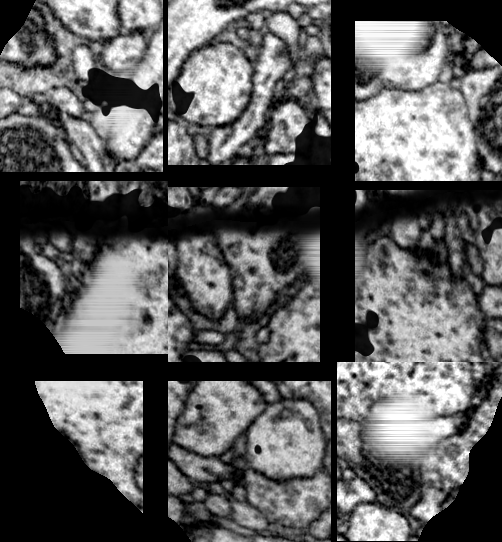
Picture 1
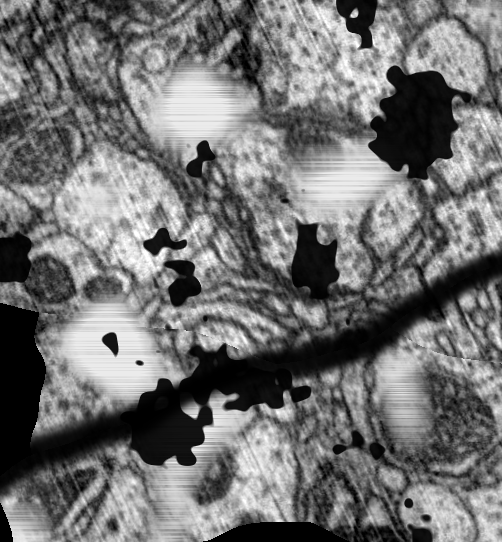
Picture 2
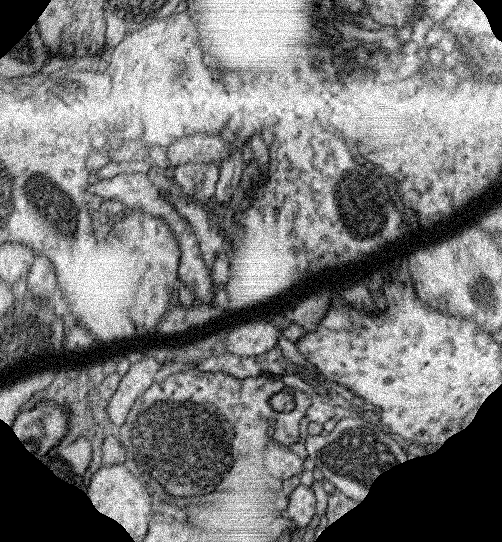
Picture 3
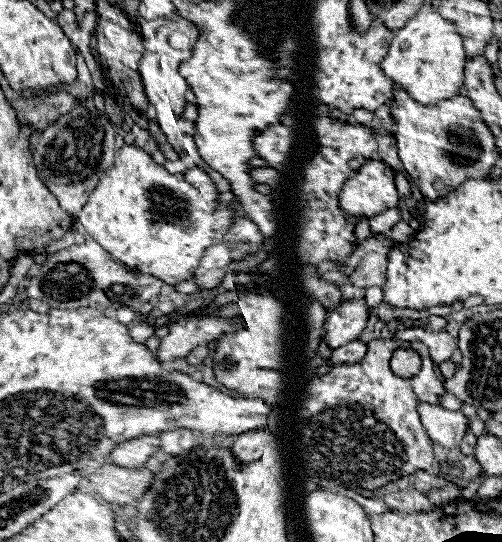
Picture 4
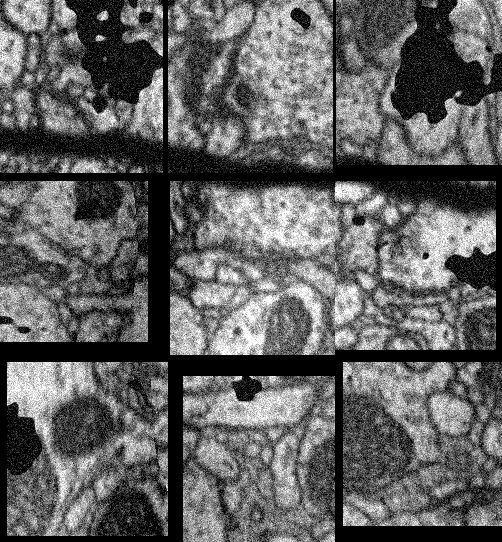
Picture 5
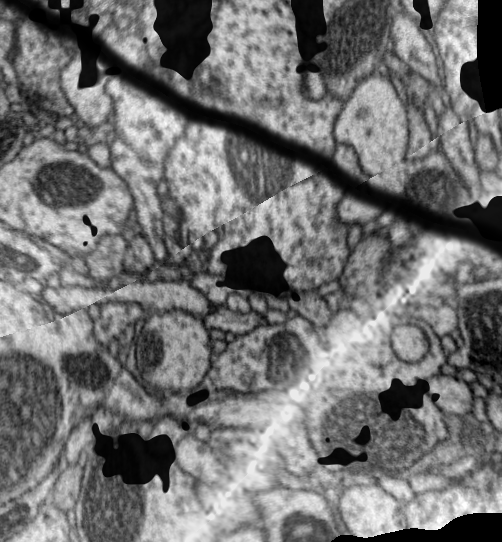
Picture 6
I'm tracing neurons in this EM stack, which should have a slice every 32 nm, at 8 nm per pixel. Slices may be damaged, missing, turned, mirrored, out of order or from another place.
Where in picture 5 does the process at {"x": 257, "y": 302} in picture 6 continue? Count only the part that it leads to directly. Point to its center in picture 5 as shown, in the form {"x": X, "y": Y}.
{"x": 253, "y": 271}

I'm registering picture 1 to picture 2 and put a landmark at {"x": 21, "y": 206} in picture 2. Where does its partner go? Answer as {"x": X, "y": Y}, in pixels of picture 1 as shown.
{"x": 479, "y": 66}

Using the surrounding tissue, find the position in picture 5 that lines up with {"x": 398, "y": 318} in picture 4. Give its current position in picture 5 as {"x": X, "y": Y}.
{"x": 394, "y": 306}

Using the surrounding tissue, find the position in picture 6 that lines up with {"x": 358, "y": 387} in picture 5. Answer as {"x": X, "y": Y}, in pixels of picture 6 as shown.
{"x": 364, "y": 384}

